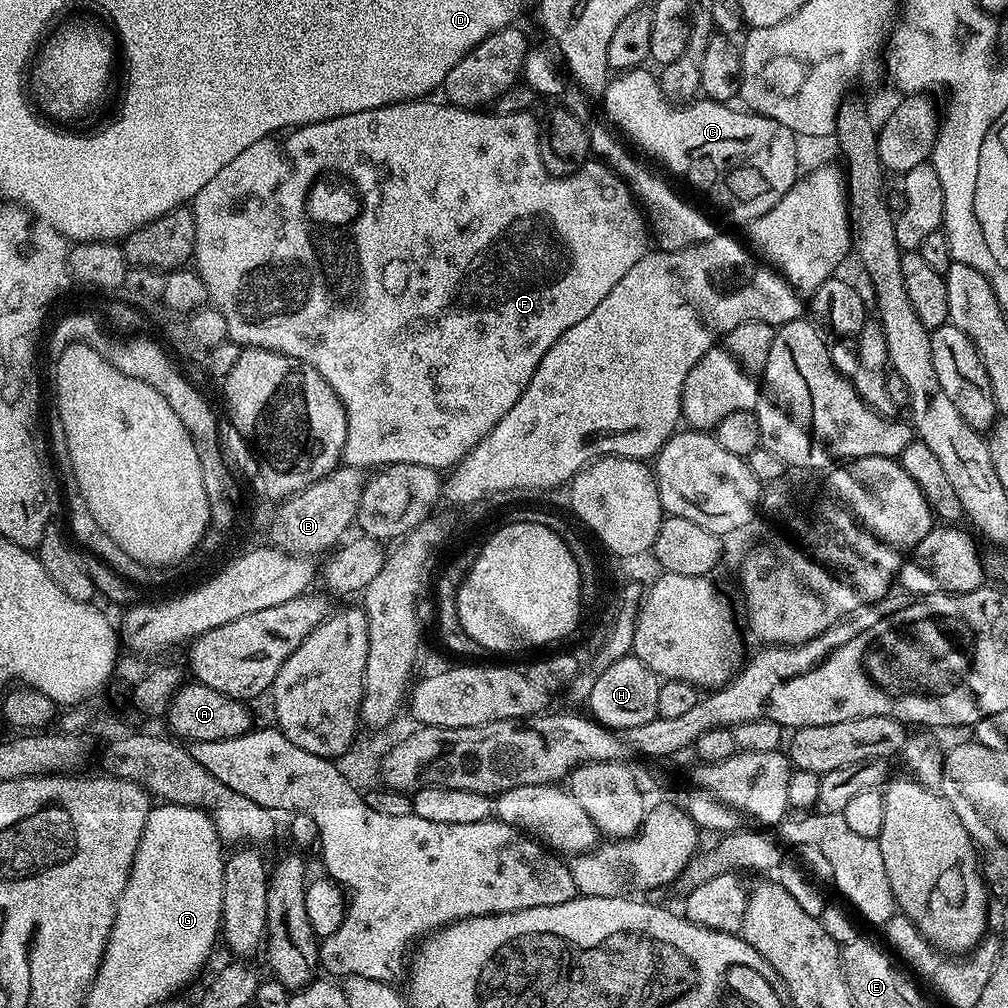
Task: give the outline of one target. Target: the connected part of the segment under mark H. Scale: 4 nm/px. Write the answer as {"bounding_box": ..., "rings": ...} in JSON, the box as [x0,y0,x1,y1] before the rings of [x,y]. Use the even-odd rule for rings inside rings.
{"bounding_box":[586,654,661,730],"rings":[[[635,654],[626,655],[601,669],[600,677],[591,681],[586,701],[586,708],[589,708],[587,711],[599,723],[605,728],[619,730],[642,726],[656,719],[661,681],[655,672],[651,672]]]}

